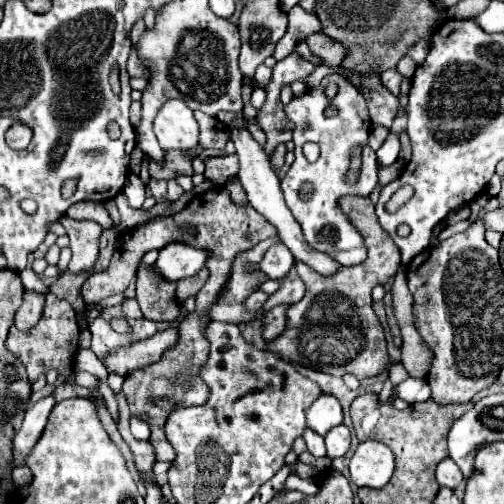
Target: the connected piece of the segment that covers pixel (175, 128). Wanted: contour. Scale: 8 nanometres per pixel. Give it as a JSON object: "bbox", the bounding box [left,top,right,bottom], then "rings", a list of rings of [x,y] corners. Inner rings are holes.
{"bbox":[154,100,198,150],"rings":[[[168,100],[154,118],[154,134],[162,150],[188,150],[198,146],[198,124],[182,100]]]}

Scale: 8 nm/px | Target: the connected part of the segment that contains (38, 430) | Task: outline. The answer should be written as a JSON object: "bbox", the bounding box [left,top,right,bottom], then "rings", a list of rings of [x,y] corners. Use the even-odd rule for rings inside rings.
{"bbox":[14,394,56,466],"rings":[[[46,394],[42,396],[38,402],[34,402],[28,410],[26,410],[26,416],[24,416],[24,422],[22,422],[22,428],[18,430],[18,434],[14,436],[14,466],[20,466],[24,462],[24,456],[28,454],[28,450],[34,446],[34,442],[40,438],[46,422],[48,422],[48,416],[54,408],[56,400],[54,400],[54,394]]]}

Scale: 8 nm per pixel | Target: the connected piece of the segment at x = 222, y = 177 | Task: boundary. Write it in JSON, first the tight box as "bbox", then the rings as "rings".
{"bbox":[204,154,238,184],"rings":[[[236,154],[206,158],[204,176],[210,178],[214,184],[226,184],[226,180],[234,178],[236,174],[238,174],[238,156]]]}

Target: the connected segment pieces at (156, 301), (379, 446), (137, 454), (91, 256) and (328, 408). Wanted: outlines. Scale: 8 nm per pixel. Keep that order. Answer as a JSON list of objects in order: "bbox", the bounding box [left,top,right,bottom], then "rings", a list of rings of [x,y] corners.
[{"bbox":[136,268,186,322],"rings":[[[138,268],[136,300],[144,318],[154,322],[174,322],[186,310],[176,300],[176,284],[160,282],[156,268]]]},{"bbox":[350,442,394,488],"rings":[[[362,442],[350,458],[350,478],[356,486],[382,488],[392,478],[392,472],[394,454],[382,442]]]},{"bbox":[116,394,158,484],"rings":[[[122,394],[116,396],[118,398],[118,404],[120,404],[120,424],[118,424],[118,430],[122,434],[122,438],[126,440],[126,444],[130,446],[132,454],[134,454],[134,460],[136,460],[136,470],[140,472],[142,480],[144,482],[152,482],[152,484],[158,484],[156,478],[154,478],[154,462],[156,462],[156,452],[154,452],[154,446],[146,440],[136,440],[132,434],[130,434],[130,426],[128,426],[128,416],[130,416],[130,410],[128,410],[128,402]]]},{"bbox":[62,216,98,274],"rings":[[[68,216],[62,218],[62,226],[68,232],[70,250],[72,250],[72,260],[66,272],[80,274],[84,270],[90,270],[98,254],[98,232],[84,232],[82,222],[72,220]]]},{"bbox":[308,394,342,436],"rings":[[[322,394],[308,408],[308,428],[320,436],[326,436],[334,426],[342,424],[342,406],[336,398]]]}]

